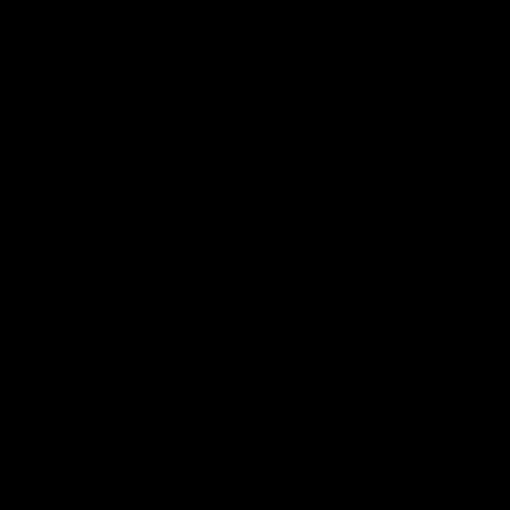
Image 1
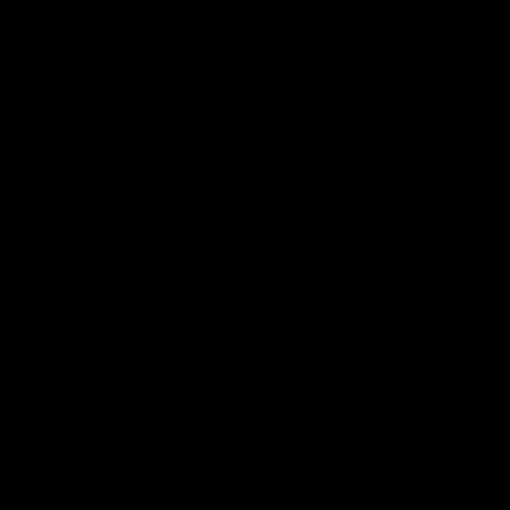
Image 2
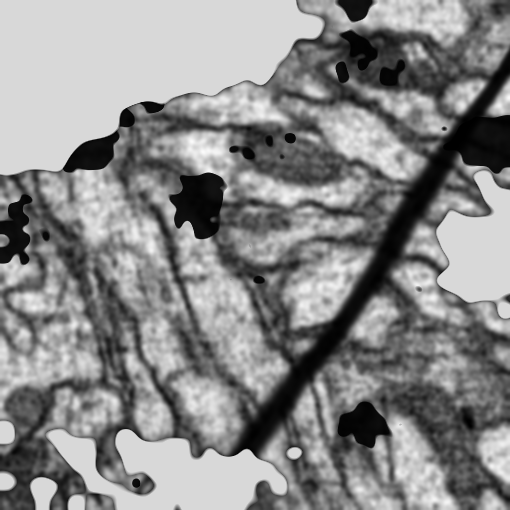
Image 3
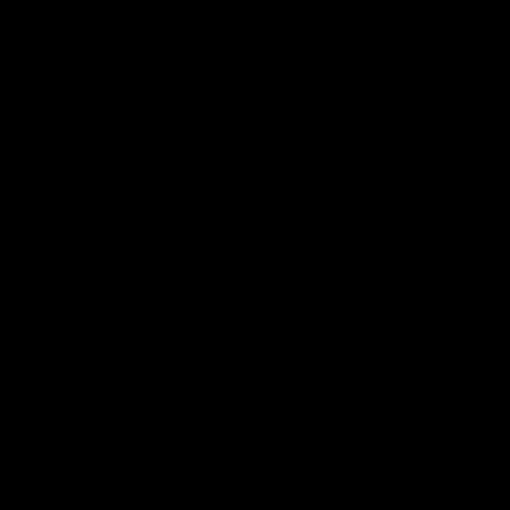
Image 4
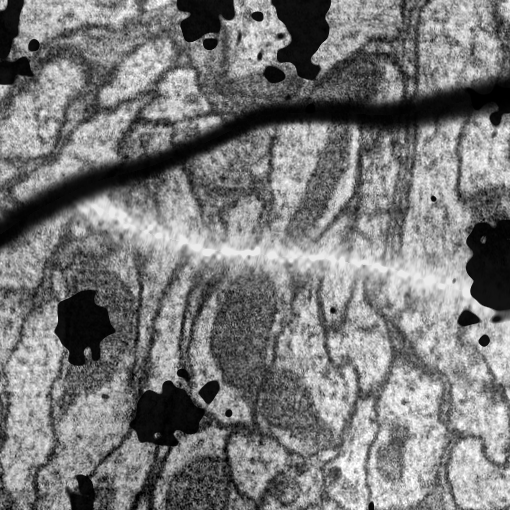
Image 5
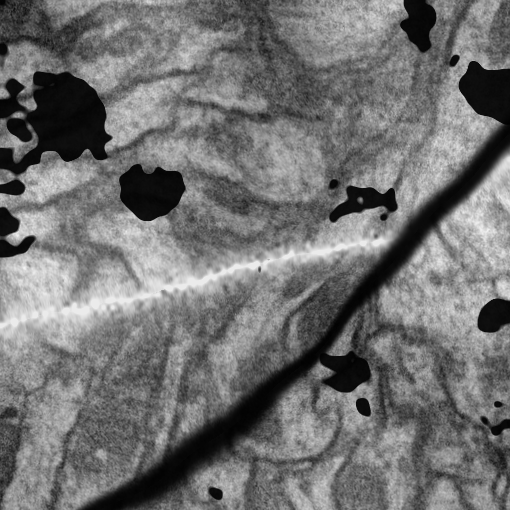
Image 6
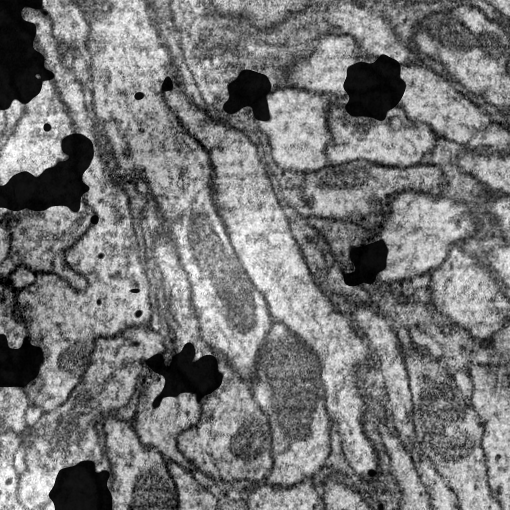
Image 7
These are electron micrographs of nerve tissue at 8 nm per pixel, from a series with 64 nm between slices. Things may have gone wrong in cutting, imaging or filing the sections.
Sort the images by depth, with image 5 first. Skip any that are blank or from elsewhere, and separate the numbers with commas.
5, 6, 7, 3

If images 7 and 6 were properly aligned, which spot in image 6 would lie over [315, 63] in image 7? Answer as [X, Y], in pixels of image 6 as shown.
[274, 84]

